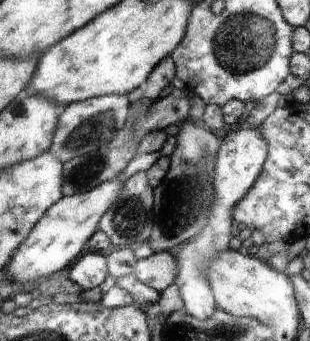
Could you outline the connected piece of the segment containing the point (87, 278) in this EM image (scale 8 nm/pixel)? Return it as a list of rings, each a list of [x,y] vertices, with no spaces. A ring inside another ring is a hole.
[[[86,252],[75,265],[72,265],[68,271],[72,282],[76,281],[80,285],[80,289],[92,289],[98,287],[104,279],[108,271],[106,271],[106,257],[102,257],[100,253]]]

